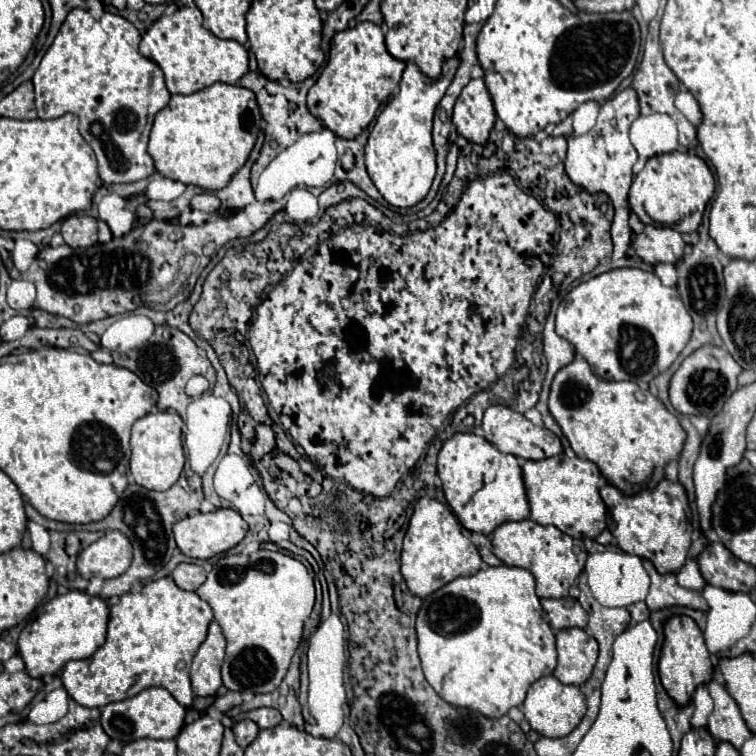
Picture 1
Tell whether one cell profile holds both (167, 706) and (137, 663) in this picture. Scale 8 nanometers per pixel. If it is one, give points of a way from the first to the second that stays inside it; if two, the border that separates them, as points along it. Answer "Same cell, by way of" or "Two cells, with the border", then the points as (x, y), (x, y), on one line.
Two cells, with the border (101, 709), (110, 704), (110, 702), (131, 698), (142, 692), (142, 690), (151, 687), (166, 688), (187, 709)

